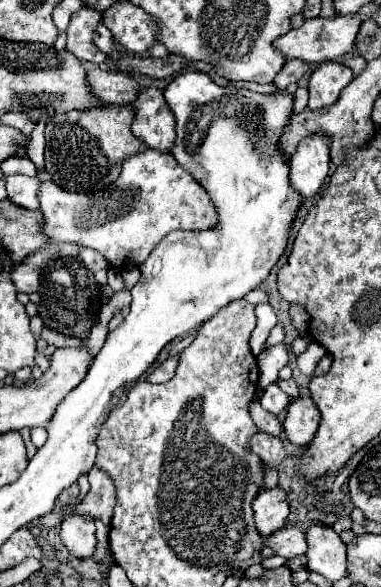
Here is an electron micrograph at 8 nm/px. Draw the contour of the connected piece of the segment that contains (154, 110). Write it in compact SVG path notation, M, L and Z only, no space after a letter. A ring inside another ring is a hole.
M155 87L143 89L135 105L137 115L133 123L133 135L149 149L171 153L175 143L175 117L163 99L163 93Z

